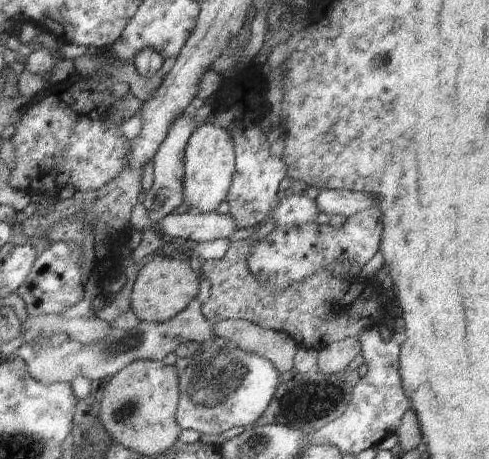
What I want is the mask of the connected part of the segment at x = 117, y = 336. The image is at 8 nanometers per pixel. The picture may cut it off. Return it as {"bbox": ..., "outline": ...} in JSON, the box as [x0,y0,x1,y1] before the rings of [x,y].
{"bbox":[16,298,216,385],"outline":[[[196,298],[189,303],[185,311],[177,313],[177,316],[165,323],[140,322],[137,328],[132,330],[113,327],[105,339],[99,339],[97,343],[89,343],[85,346],[70,338],[67,343],[59,347],[53,345],[47,349],[43,349],[37,341],[25,341],[16,353],[27,363],[31,377],[43,385],[63,382],[74,384],[79,377],[85,377],[89,381],[99,381],[117,375],[121,369],[135,361],[164,360],[179,345],[187,341],[203,343],[207,339],[213,339],[216,336],[213,333],[213,325],[214,322],[203,315],[202,305]]]}

